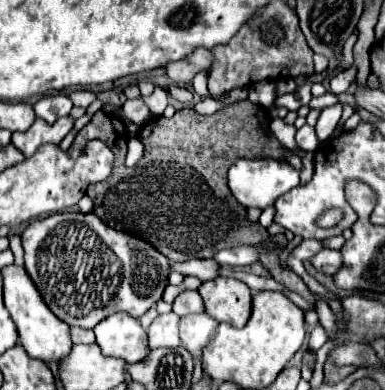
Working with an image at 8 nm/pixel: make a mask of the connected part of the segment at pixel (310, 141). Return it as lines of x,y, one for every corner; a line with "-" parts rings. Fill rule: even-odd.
305,124
303,128
297,129
295,140
297,140
297,144
299,144
305,152
315,150
315,148
319,146
319,140
317,140
317,136
315,136
315,130
313,130
311,126
307,126
307,124

